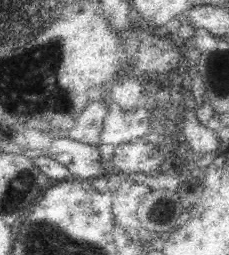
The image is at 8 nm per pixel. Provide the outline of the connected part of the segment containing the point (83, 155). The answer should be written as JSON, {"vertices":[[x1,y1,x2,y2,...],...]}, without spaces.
{"vertices":[[54,139,48,147,47,156,65,165,72,177,78,180,105,177,96,145,72,139]]}

